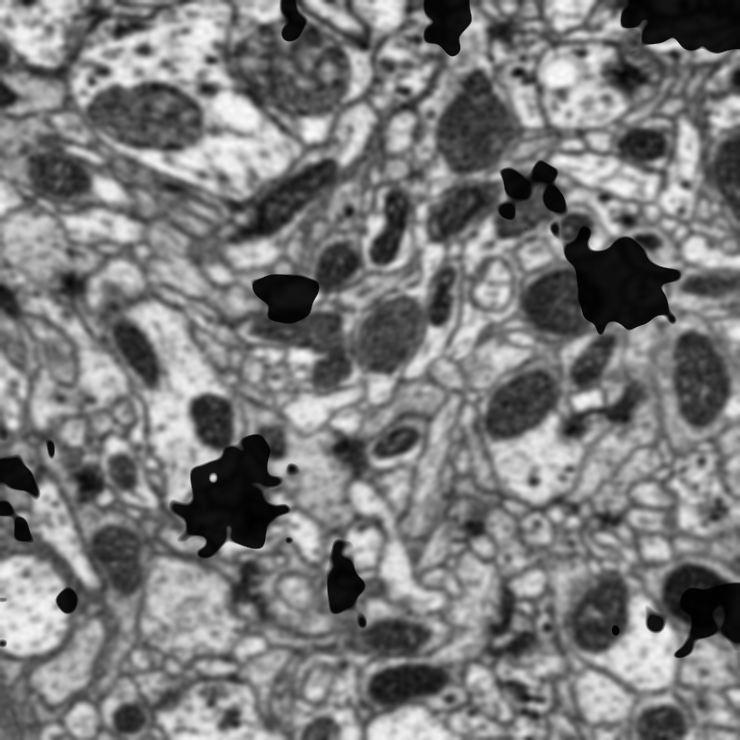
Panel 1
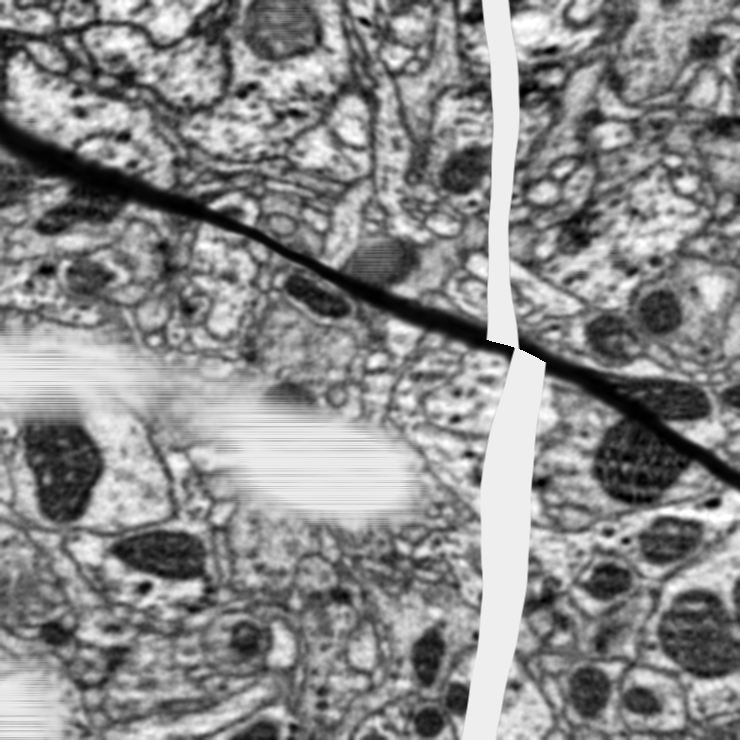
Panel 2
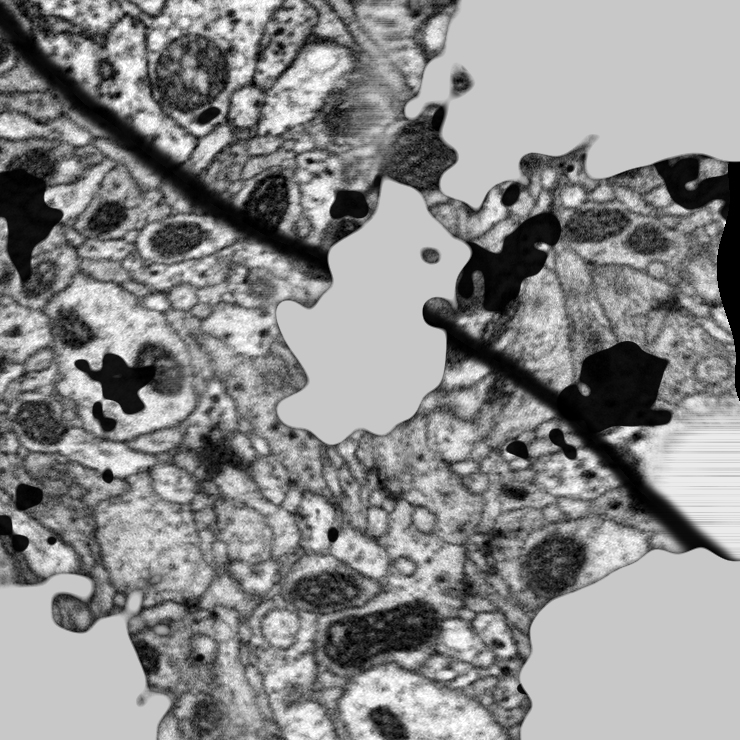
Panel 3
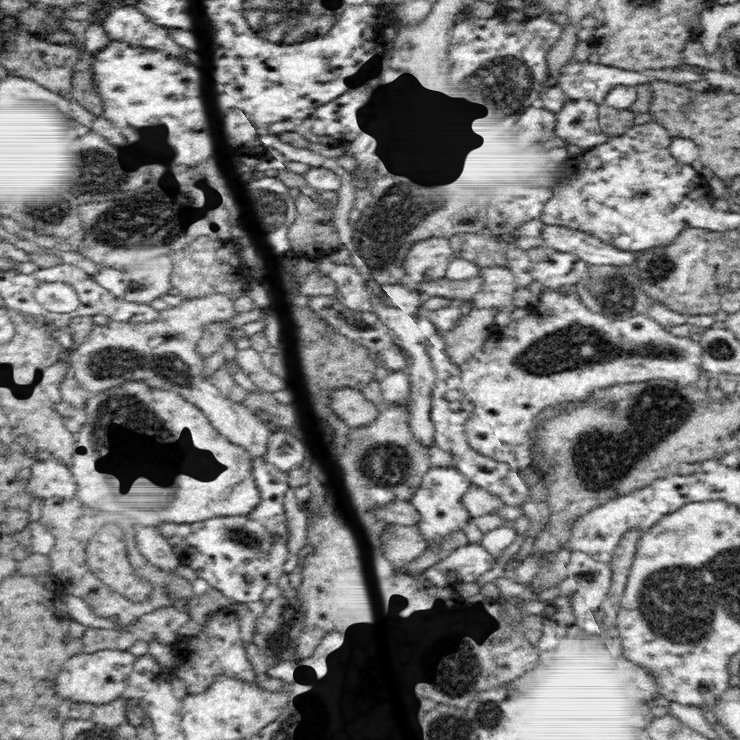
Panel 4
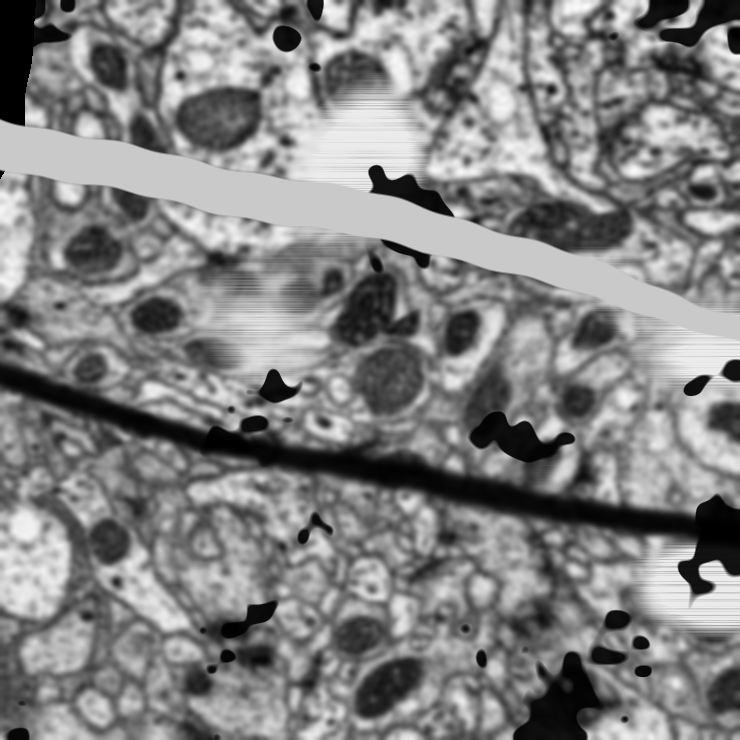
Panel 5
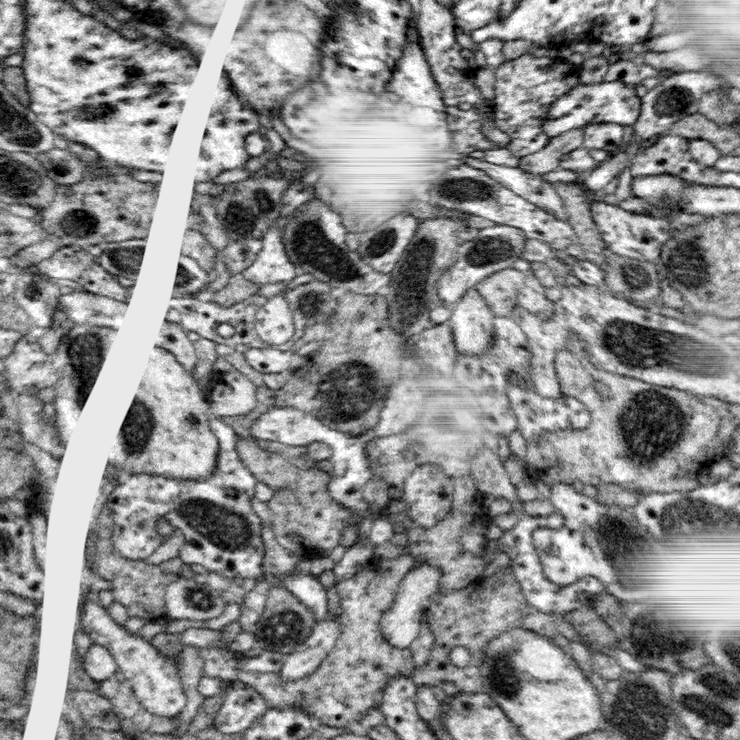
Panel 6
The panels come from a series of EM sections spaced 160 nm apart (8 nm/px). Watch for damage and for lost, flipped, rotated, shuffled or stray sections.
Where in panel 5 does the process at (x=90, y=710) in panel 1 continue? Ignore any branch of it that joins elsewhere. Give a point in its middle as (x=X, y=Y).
(x=98, y=709)

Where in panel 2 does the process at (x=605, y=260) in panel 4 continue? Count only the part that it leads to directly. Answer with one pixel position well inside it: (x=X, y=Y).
(x=557, y=304)

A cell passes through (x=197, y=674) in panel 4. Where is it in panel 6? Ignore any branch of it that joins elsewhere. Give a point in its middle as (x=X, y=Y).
(x=352, y=678)

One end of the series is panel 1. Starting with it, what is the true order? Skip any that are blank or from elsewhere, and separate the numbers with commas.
1, 3, 5, 6, 2, 4

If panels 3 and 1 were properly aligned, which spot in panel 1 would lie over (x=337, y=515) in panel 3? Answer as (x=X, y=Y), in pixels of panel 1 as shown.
(x=383, y=561)

